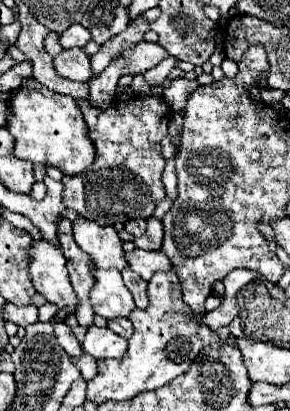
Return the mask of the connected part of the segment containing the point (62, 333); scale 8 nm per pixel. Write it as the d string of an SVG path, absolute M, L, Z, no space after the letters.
M59 322L54 326L54 335L59 342L59 346L69 354L69 356L81 356L83 350L81 346L75 346L75 336L73 336L72 329L65 324Z

